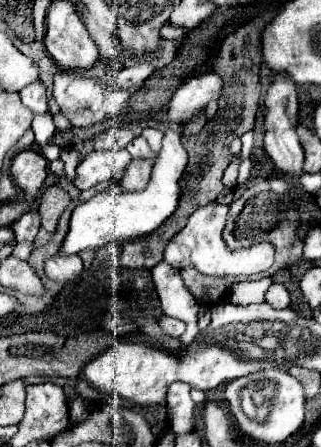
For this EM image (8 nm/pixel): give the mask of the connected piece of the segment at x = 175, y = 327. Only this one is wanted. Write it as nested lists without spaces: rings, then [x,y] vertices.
[[[161,316],[159,324],[161,324],[163,332],[165,332],[167,336],[173,336],[173,338],[179,338],[179,336],[185,332],[185,328],[187,328],[185,322],[181,322],[181,320],[177,320],[177,318],[169,318],[169,316]]]

